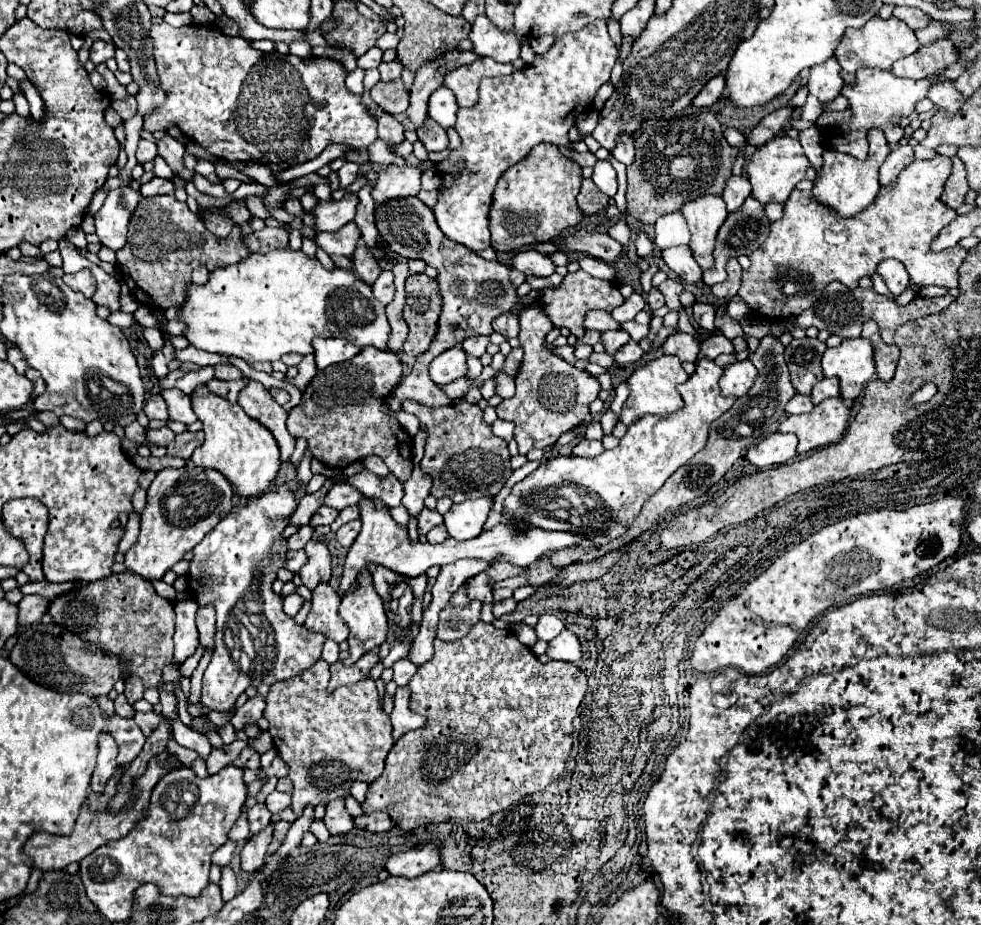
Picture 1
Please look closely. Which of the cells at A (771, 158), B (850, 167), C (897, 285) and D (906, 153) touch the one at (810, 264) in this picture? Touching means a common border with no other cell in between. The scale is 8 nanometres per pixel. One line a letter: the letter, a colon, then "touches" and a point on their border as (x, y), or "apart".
A: touches (789, 195)
B: touches (839, 213)
C: touches (901, 262)
D: touches (897, 175)

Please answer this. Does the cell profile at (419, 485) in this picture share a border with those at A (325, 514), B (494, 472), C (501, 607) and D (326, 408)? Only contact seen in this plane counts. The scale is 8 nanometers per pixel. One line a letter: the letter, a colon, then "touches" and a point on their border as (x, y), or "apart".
A: apart
B: touches (428, 477)
C: apart
D: touches (409, 475)

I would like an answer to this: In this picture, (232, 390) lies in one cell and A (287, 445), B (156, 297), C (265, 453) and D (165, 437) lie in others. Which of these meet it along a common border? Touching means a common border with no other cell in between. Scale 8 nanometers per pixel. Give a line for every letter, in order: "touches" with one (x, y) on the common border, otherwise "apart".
A: touches (240, 390)
B: apart
C: touches (219, 395)
D: apart

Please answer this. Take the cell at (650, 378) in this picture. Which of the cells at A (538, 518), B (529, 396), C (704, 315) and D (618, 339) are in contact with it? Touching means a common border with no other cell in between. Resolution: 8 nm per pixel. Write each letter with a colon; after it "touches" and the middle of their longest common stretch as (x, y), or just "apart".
A: touches (670, 414)
B: apart
C: apart
D: apart

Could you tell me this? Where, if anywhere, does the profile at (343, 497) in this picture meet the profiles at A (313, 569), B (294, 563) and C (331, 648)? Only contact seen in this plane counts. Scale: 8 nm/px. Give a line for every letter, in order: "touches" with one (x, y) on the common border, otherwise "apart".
A: apart
B: apart
C: apart

